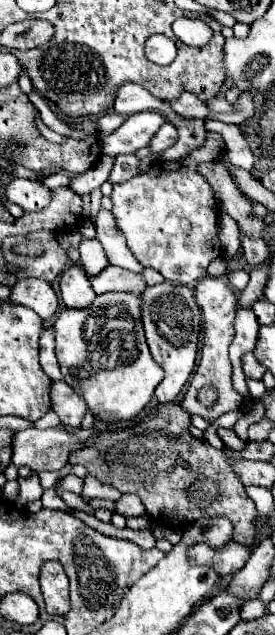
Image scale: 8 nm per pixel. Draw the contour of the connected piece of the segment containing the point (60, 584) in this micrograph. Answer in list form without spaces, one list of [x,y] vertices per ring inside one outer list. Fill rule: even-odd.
[[[46,562],[40,570],[40,584],[46,610],[50,614],[64,616],[70,610],[70,598],[68,598],[68,578],[64,574],[62,564]]]

